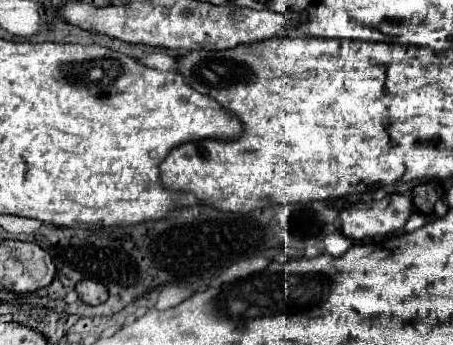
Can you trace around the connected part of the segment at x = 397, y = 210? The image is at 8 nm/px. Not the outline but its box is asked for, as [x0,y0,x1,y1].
[340,195,412,241]

